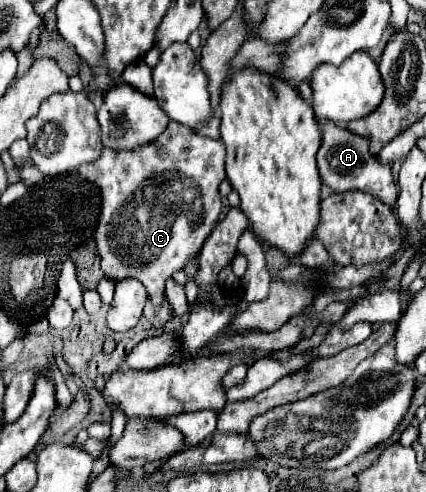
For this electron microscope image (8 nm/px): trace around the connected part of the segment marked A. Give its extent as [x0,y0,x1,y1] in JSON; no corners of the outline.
[317,122,397,204]

